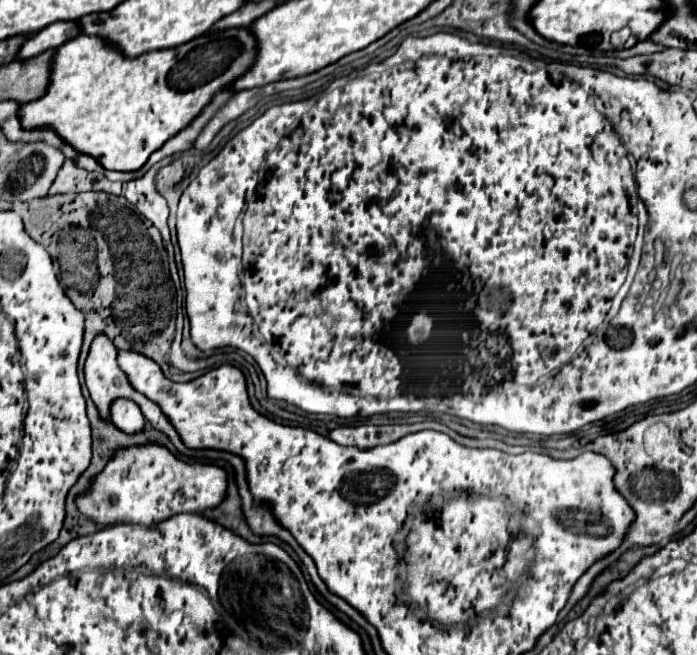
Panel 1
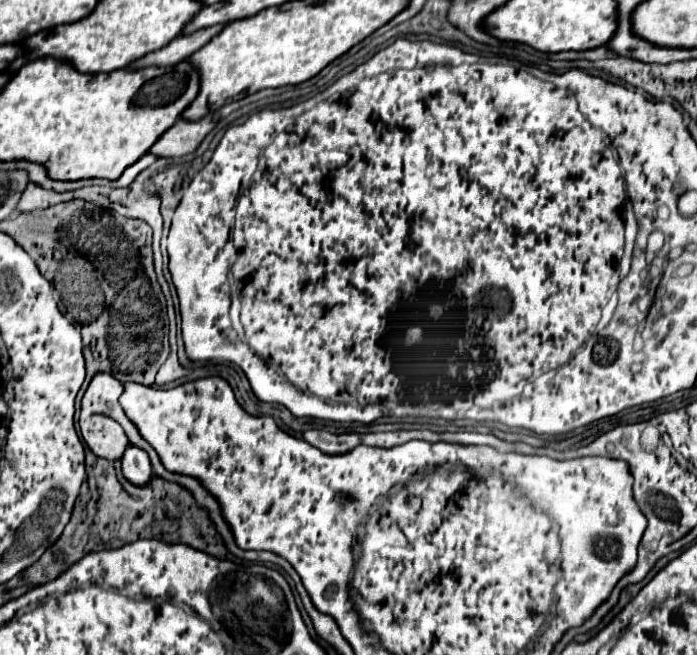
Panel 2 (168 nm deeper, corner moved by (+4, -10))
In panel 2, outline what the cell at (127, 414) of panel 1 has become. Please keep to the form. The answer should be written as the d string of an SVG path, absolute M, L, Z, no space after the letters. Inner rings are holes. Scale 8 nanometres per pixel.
M129 445L125 449L121 463L123 463L123 477L135 487L145 487L151 481L153 471L151 471L151 463L145 451Z

